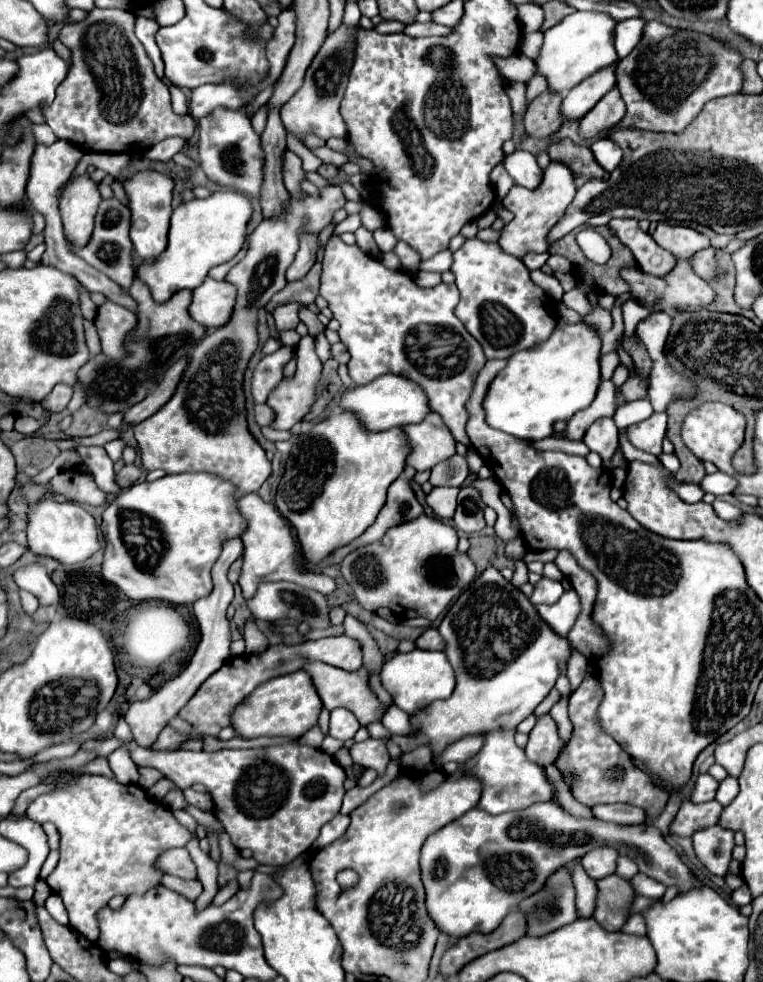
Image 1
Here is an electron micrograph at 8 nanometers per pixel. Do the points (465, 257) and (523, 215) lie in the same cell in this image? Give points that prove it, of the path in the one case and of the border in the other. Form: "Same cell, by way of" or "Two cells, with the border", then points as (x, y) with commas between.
Two cells, with the border (498, 242), (507, 253), (513, 254), (514, 256), (517, 256), (519, 259), (522, 259)

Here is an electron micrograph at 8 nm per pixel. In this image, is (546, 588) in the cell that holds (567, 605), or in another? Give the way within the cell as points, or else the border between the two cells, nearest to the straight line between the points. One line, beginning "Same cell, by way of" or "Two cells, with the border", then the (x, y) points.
Two cells, with the border (535, 605), (555, 604), (562, 597), (562, 594), (565, 591)

